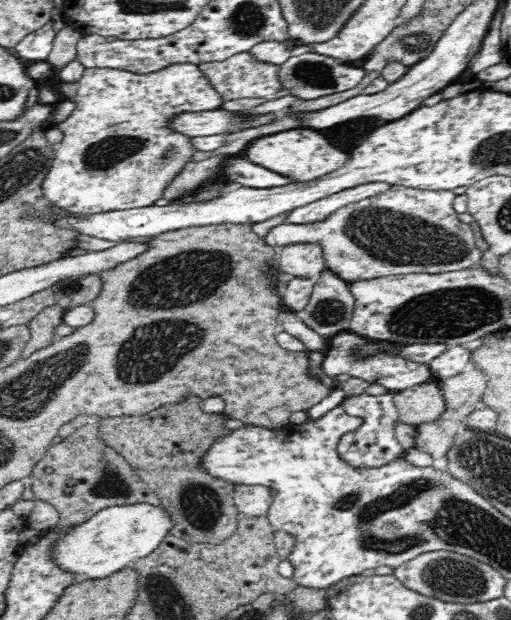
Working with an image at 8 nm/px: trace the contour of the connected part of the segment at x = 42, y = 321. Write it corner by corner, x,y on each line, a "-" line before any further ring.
50,306
42,310
35,318
32,318
27,323
31,336
28,343
24,346
20,358
24,359
35,351
41,350
43,347
55,342
56,340
52,338
54,328
62,325
64,314
64,308

